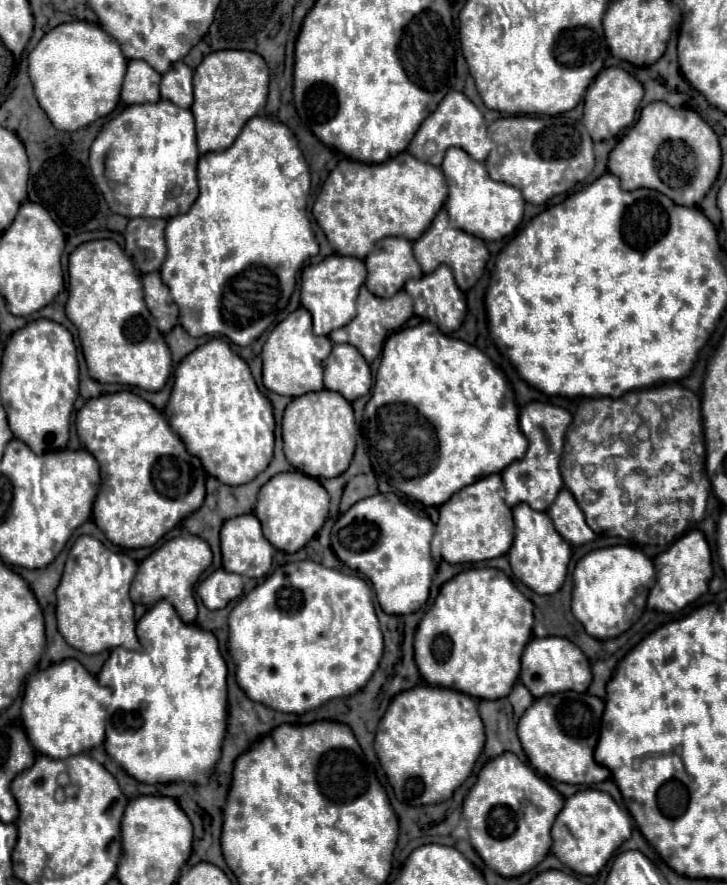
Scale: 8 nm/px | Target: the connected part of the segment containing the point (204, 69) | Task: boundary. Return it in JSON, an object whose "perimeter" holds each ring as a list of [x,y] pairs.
{"perimeter":[[[225,49],[207,55],[195,69],[193,77],[195,103],[191,111],[195,115],[199,151],[209,153],[231,147],[243,125],[263,111],[267,103],[267,85],[269,69],[263,57],[259,57],[257,53]]]}

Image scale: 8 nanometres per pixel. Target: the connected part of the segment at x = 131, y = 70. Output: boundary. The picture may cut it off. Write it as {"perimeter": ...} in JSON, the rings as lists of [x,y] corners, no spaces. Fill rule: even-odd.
{"perimeter":[[[133,59],[133,61],[129,61],[129,67],[127,67],[127,73],[123,79],[121,99],[127,105],[155,103],[161,99],[159,83],[161,83],[161,75],[147,61]]]}

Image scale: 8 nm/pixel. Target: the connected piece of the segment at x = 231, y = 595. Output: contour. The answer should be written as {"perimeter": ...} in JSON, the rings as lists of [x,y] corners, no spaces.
{"perimeter":[[[217,569],[205,581],[199,583],[197,595],[201,597],[207,609],[223,609],[229,601],[237,599],[243,593],[243,579],[225,569]]]}

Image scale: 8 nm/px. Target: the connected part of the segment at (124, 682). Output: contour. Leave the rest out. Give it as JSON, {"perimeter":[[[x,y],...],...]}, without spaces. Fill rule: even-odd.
{"perimeter":[[[159,601],[141,617],[137,639],[143,645],[141,653],[121,647],[113,649],[97,675],[97,681],[113,691],[113,703],[107,707],[105,721],[107,753],[141,783],[189,781],[193,785],[207,785],[221,757],[227,729],[227,665],[219,655],[217,639],[195,625],[183,625],[167,601]]]}

